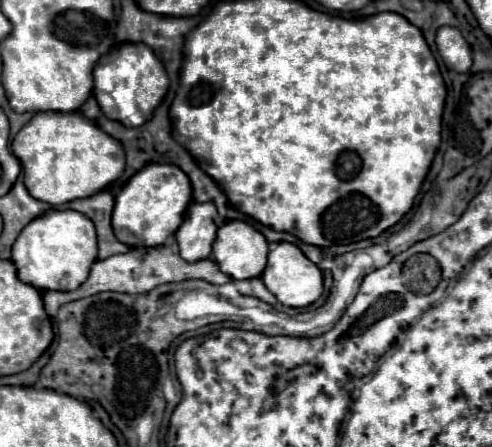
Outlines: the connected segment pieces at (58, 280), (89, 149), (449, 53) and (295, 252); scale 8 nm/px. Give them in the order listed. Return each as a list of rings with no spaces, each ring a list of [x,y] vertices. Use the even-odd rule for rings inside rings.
[[[46,210],[34,218],[12,246],[18,278],[38,290],[76,290],[96,260],[96,230],[92,220],[74,210]]]
[[[78,111],[34,114],[32,120],[14,136],[12,152],[22,162],[24,184],[32,198],[52,206],[94,196],[122,176],[126,162],[122,144]]]
[[[442,26],[436,34],[436,46],[444,60],[444,64],[450,70],[456,72],[468,72],[472,66],[472,54],[468,42],[462,38],[460,30],[452,26]]]
[[[290,242],[272,244],[272,250],[268,254],[268,264],[262,272],[262,282],[266,284],[266,288],[272,294],[276,294],[280,304],[292,306],[292,308],[310,306],[322,294],[322,272],[320,272],[320,268],[314,262],[310,262],[298,246],[294,246]]]

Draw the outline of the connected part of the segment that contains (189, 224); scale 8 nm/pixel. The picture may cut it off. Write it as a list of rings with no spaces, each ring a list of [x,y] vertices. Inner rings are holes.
[[[192,202],[184,214],[180,228],[176,230],[180,256],[186,262],[208,258],[217,230],[223,223],[212,202]]]

